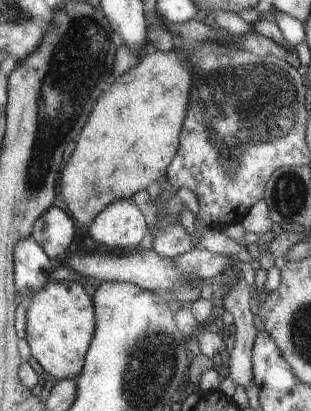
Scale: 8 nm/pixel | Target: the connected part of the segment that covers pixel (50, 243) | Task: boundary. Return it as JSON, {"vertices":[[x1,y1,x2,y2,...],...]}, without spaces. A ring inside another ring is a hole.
{"vertices":[[57,206,47,209,35,221,31,237,54,263,62,263,69,243,73,241,73,221]]}

